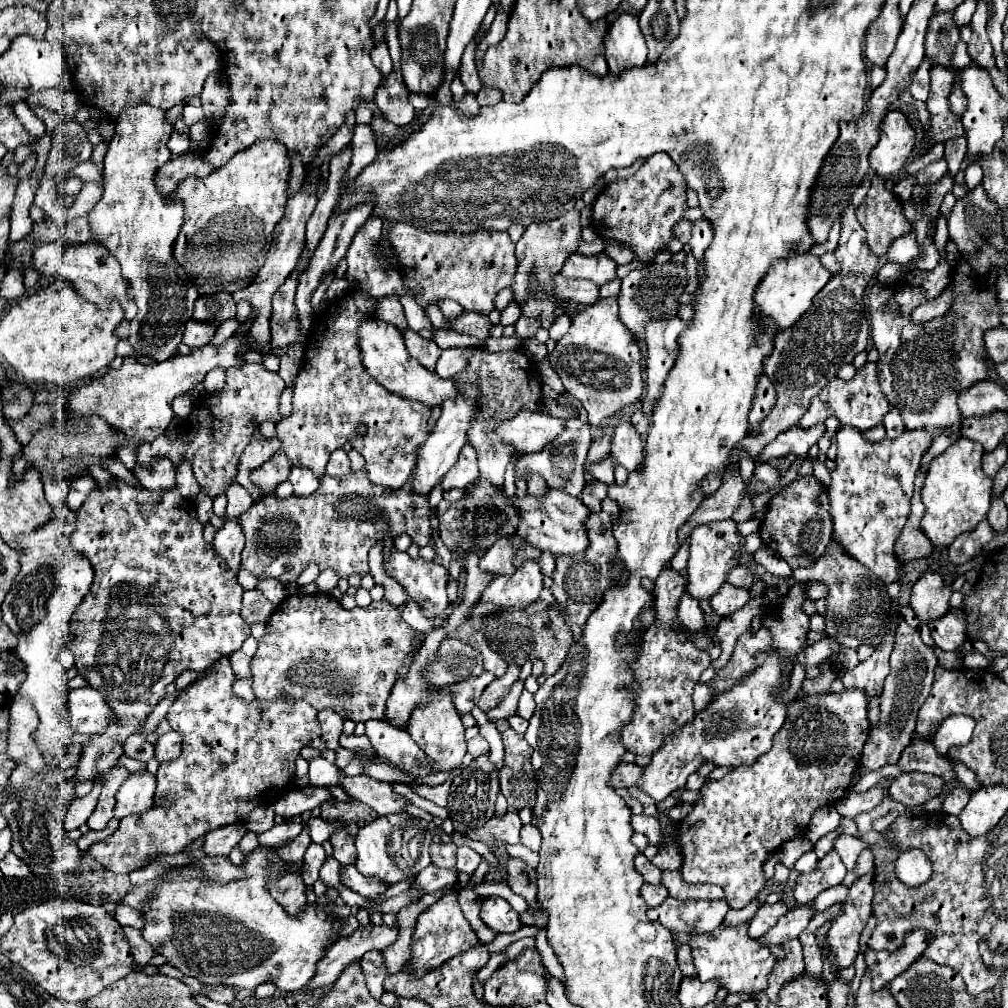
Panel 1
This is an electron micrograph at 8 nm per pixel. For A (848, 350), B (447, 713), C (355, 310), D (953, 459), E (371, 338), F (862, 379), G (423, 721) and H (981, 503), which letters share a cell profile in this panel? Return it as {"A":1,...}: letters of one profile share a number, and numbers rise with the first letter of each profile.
{"A":1,"B":2,"C":3,"D":4,"E":5,"F":6,"G":2,"H":4}

